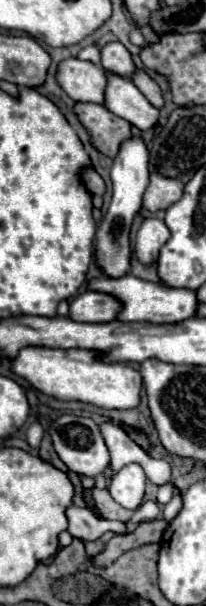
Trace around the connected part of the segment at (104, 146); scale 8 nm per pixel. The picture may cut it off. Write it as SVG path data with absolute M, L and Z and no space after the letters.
M76 103L76 115L82 125L88 127L92 145L98 147L104 155L114 157L124 139L132 139L132 125L116 115L112 115L104 105L94 103Z

